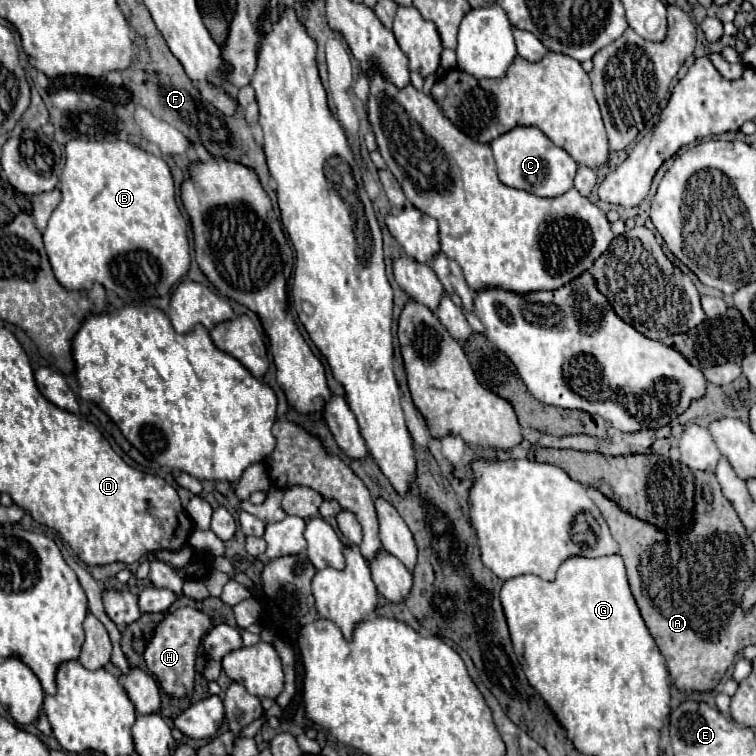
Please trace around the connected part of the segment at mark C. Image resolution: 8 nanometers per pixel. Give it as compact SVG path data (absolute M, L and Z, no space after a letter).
M515 127L503 137L495 139L491 149L497 163L499 181L507 187L523 189L537 197L559 197L573 187L577 163L567 151L551 145L551 141L547 141L547 137L535 127Z

